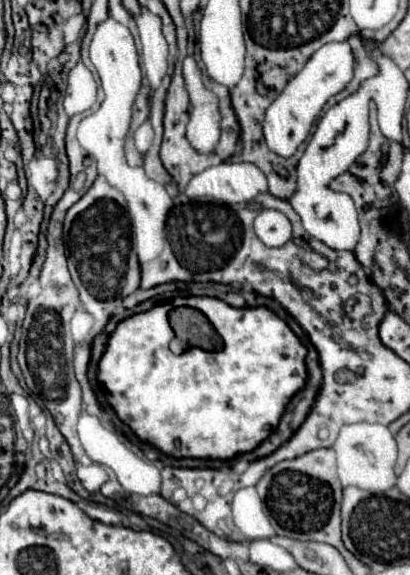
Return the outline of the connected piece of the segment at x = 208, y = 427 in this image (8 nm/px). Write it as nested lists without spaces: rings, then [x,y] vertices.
[[[182,297],[172,303],[172,307],[178,305],[200,309],[222,337],[222,349],[204,351],[188,347],[184,353],[174,355],[168,347],[174,339],[174,331],[168,327],[168,303],[158,303],[144,313],[136,313],[120,321],[110,333],[98,363],[98,379],[108,391],[108,403],[140,441],[154,445],[170,457],[232,459],[238,453],[252,451],[274,433],[290,397],[304,387],[306,347],[268,307],[236,309],[216,297]]]

